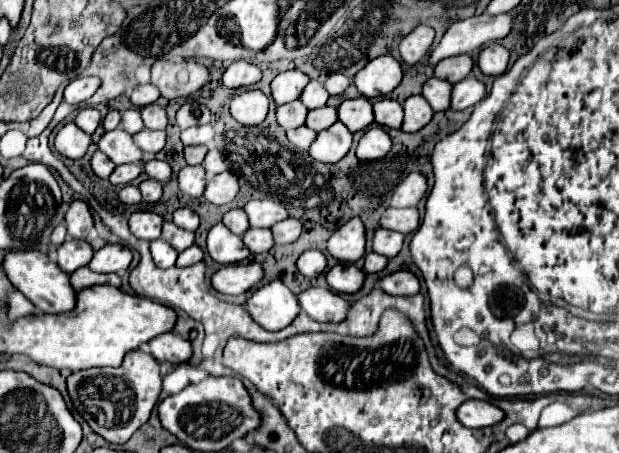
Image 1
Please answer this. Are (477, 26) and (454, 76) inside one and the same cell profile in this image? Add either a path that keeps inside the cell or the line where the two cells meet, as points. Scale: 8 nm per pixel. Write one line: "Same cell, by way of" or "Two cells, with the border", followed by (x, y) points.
Two cells, with the border (434, 66), (436, 66), (440, 61), (447, 59), (448, 57), (470, 54)

